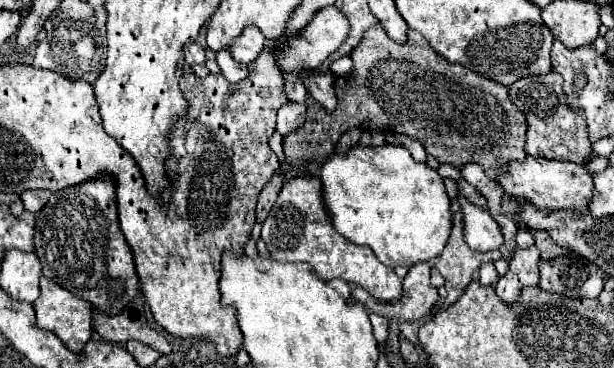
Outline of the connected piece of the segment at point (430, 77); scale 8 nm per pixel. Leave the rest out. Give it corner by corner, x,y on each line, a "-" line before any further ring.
374,25
370,31
366,31
362,43
350,53
350,59
354,61
352,71
348,75
340,75
334,79
334,89
336,89
336,99
338,105
332,113
328,113
320,105
312,105
308,109
306,123
288,133
284,137
284,155
286,161
282,165
292,165
290,167
290,177
292,175
320,175
320,163
322,159
328,159
334,153
334,147
340,139
342,133
358,127
364,131
396,131
410,135
418,139
424,147
426,153
432,155
438,163
448,163
456,169
460,169
466,163
478,163
482,165
486,177
496,179
502,175
506,165
510,161
518,161
518,149
524,149
524,137
526,137
526,117
522,111
516,109
516,105
510,101
508,87
494,83
474,71
466,71
466,67
458,63
446,61
442,55
438,55
428,41
414,29
408,31
408,43
400,45
394,43
386,31
378,25

